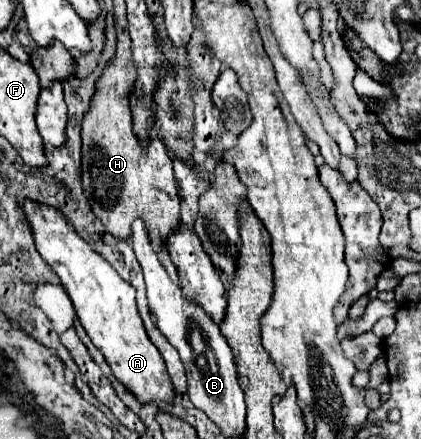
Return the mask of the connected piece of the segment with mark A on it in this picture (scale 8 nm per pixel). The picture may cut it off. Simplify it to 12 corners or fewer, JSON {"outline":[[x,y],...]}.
{"outline":[[25,201],[39,255],[139,403],[175,389],[135,289],[55,207]]}

